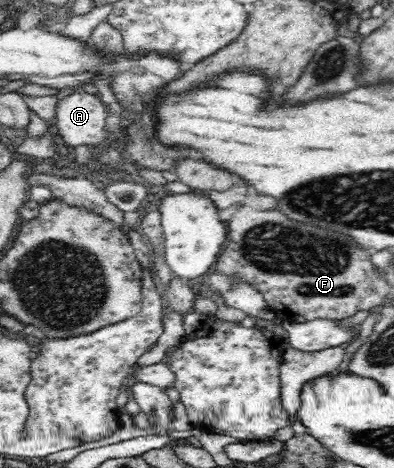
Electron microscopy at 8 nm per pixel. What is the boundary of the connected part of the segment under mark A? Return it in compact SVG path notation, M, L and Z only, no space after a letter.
M69 93L67 97L60 98L56 107L57 128L65 145L99 145L108 136L105 131L105 105L101 103L99 95L95 93Z

